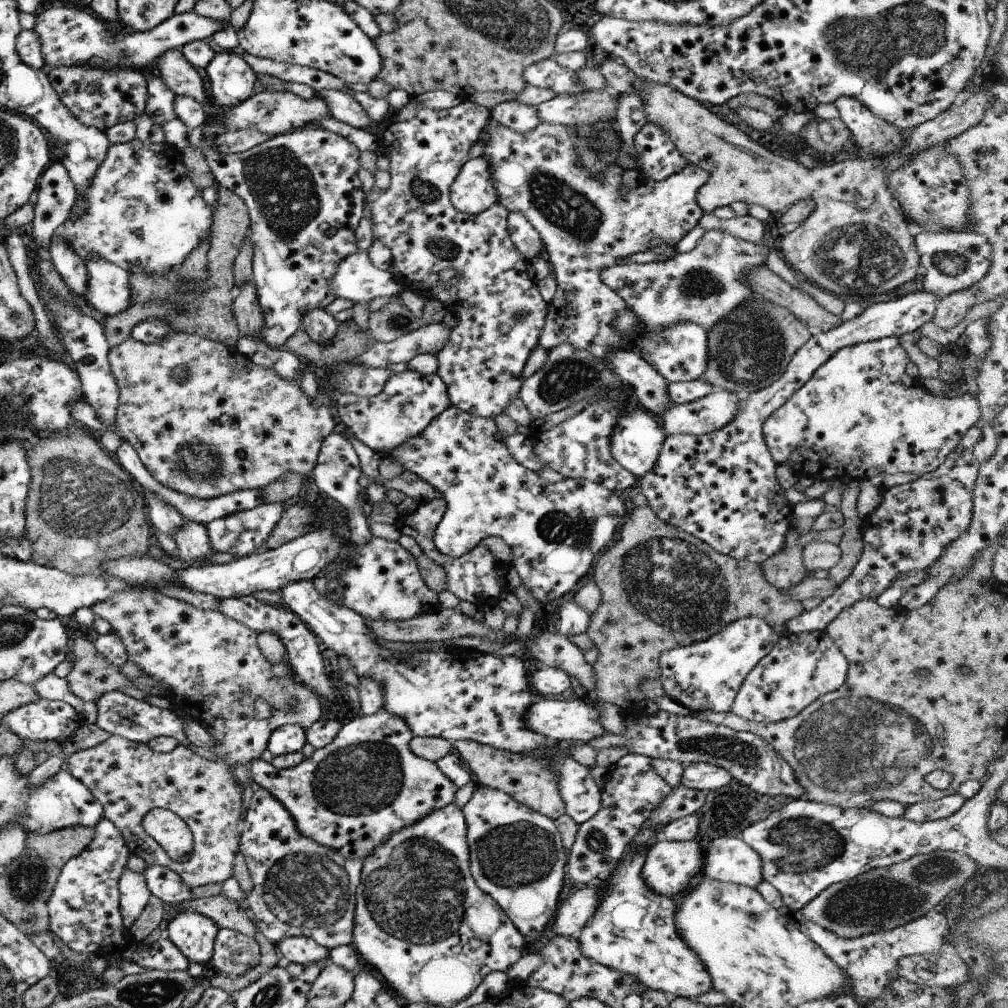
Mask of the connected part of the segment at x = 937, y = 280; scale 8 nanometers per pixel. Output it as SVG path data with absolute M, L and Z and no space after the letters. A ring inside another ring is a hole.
M922 231L914 238L921 256L921 266L926 268L926 273L923 273L923 290L935 294L939 299L970 289L988 272L991 263L991 246L984 235L974 231L949 233Z

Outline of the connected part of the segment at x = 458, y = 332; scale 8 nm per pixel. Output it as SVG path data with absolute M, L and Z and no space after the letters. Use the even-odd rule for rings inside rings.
M411 98L410 102L399 111L398 120L388 125L386 130L387 140L384 143L384 146L387 148L386 155L390 158L391 170L389 173L391 176L391 184L384 192L380 192L378 188L374 188L374 192L368 196L369 206L372 208L372 214L374 215L373 236L376 239L382 240L392 251L392 261L389 271L394 275L394 278L402 284L404 290L406 288L410 288L411 290L411 288L414 287L416 292L425 296L426 299L433 297L434 300L441 301L447 310L453 311L457 316L458 324L450 331L446 344L435 354L439 362L437 375L444 381L450 404L460 408L460 410L464 412L469 412L475 417L492 419L496 415L504 413L505 408L513 401L513 398L519 396L524 381L523 368L533 348L539 345L540 333L545 323L548 303L544 301L544 298L540 295L536 287L536 280L526 269L528 261L521 255L521 252L518 252L518 249L512 242L507 223L508 212L506 207L503 207L497 202L481 213L469 215L468 213L458 212L451 201L451 184L456 180L461 168L470 160L469 150L474 143L478 142L480 131L491 119L491 113L486 107L467 99L458 106L449 109L434 110L429 109L425 105L416 105L413 102L413 98ZM446 268L453 268L456 271L457 283L455 286L445 287L444 284L440 282L438 273L441 270L446 270Z

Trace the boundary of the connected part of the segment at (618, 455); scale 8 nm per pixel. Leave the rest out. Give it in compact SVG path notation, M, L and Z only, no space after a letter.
M644 408L629 410L619 416L615 431L611 438L612 456L637 479L650 472L657 463L666 434L664 434L658 420Z

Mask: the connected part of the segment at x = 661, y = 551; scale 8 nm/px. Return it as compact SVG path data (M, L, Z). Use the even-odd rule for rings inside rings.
M632 505L628 513L628 520L624 520L620 530L620 540L608 550L599 555L600 560L592 568L592 580L597 584L601 590L602 603L595 613L590 615L591 621L587 628L587 634L593 640L594 645L598 649L598 657L594 662L593 669L595 670L597 685L595 692L591 698L598 702L610 702L616 706L626 708L634 708L635 704L642 702L645 696L641 692L641 684L644 681L656 681L661 676L659 667L659 658L663 652L682 647L692 643L705 641L707 638L718 634L725 626L744 617L758 617L765 620L770 626L771 630L778 634L786 633L787 622L800 616L804 612L801 601L792 599L788 593L781 591L779 588L773 587L763 574L763 570L759 564L754 564L749 560L736 560L734 557L723 555L717 550L714 550L709 544L702 542L690 533L680 531L671 524L664 523L662 519L656 516L656 513L649 507L637 507Z

